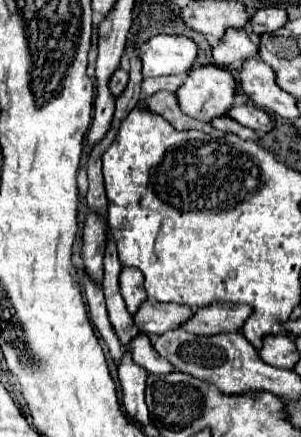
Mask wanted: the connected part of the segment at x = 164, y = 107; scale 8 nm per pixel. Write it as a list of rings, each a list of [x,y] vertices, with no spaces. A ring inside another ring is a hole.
[[[156,92],[154,96],[148,96],[142,102],[152,112],[160,114],[162,118],[166,118],[178,130],[192,130],[194,128],[194,130],[202,130],[206,134],[222,134],[222,132],[216,132],[210,124],[204,124],[200,120],[190,118],[188,114],[182,114],[182,110],[178,106],[178,98],[172,92]]]

